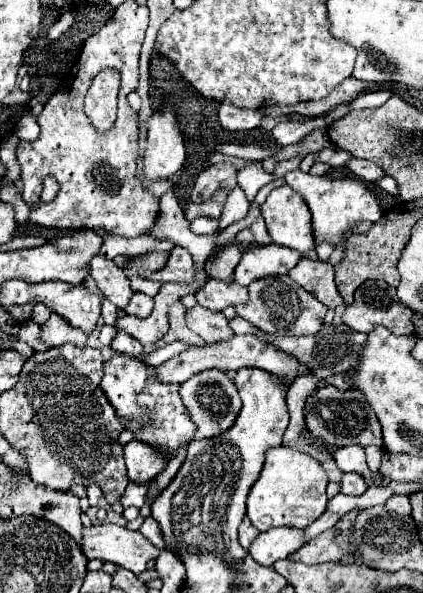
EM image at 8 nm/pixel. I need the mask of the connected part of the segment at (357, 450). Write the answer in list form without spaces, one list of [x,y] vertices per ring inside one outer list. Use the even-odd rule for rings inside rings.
[[[349,445],[349,447],[339,447],[335,453],[335,463],[341,471],[351,471],[351,473],[357,473],[361,475],[363,479],[367,481],[379,481],[381,479],[381,473],[373,473],[367,463],[365,463],[365,451],[361,445]]]

